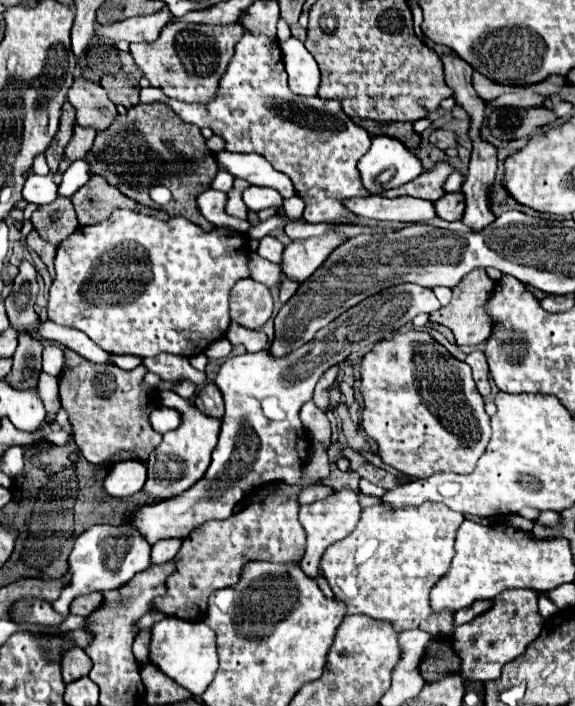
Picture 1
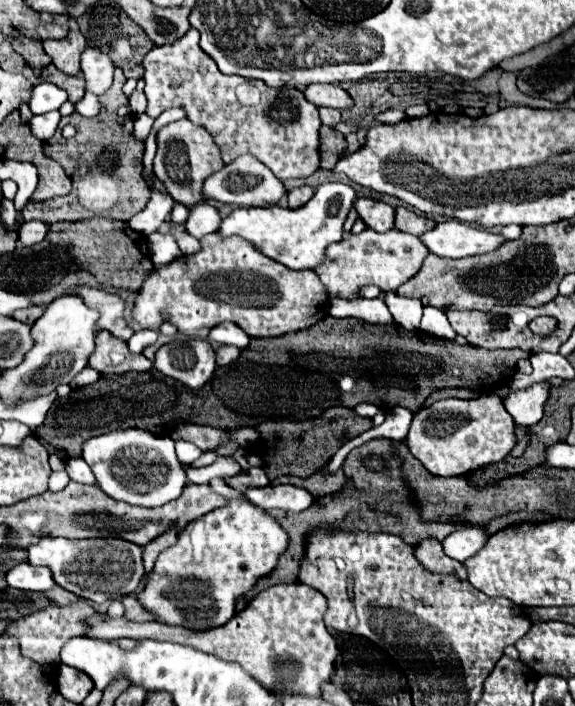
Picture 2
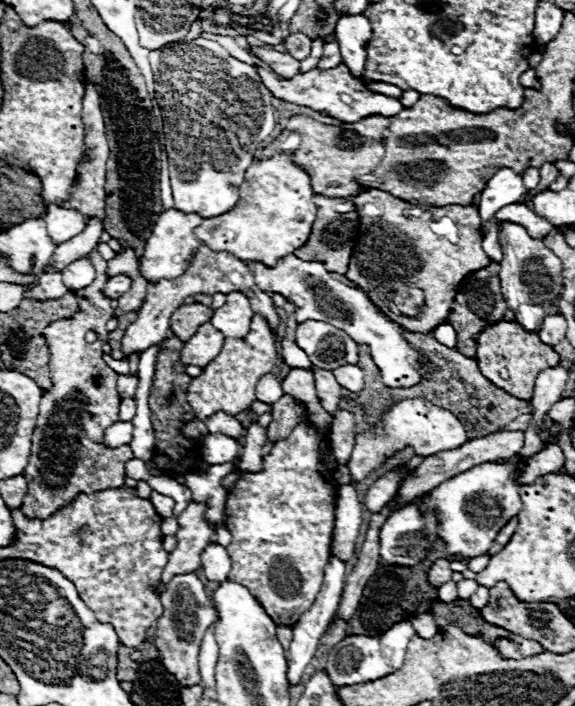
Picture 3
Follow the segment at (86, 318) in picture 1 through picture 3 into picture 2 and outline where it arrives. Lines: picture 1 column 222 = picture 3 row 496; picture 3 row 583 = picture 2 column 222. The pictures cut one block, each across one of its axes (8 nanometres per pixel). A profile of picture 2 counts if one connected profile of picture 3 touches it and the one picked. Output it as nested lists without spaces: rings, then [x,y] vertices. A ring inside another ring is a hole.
[[[212,232],[206,234],[200,244],[202,248],[196,254],[180,256],[174,262],[160,264],[146,274],[142,288],[136,292],[132,308],[132,318],[142,328],[160,328],[164,322],[170,322],[180,334],[204,340],[214,326],[222,322],[234,322],[250,338],[274,338],[308,329],[328,314],[328,294],[324,294],[324,286],[320,286],[312,270],[290,270],[284,264],[264,256],[252,242],[246,242],[240,236],[222,238],[222,234]]]

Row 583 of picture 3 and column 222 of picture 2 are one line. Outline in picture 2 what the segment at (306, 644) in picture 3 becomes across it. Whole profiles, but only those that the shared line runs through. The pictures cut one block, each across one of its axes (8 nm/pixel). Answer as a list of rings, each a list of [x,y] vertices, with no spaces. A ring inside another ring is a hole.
[[[222,322],[220,326],[212,328],[208,340],[212,342],[218,342],[218,344],[232,344],[236,346],[238,350],[244,350],[248,348],[250,344],[250,338],[244,334],[244,330],[240,330],[234,322]]]

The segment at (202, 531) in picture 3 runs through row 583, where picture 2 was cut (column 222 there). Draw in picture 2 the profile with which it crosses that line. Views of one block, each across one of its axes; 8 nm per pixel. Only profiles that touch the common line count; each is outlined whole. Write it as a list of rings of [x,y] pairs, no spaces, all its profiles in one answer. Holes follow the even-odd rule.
[[[184,118],[184,120],[172,122],[164,130],[160,130],[158,152],[154,158],[154,172],[176,202],[180,202],[188,208],[196,206],[200,202],[206,202],[204,192],[202,192],[204,180],[222,168],[224,168],[224,162],[220,158],[220,150],[204,128],[194,126],[192,122],[188,122]]]

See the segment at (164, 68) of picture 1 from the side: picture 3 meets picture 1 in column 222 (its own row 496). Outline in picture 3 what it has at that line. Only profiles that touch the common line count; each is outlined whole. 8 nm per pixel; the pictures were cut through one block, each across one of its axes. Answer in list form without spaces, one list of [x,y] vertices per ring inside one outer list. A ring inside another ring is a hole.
[[[94,248],[86,256],[96,270],[96,278],[90,286],[74,290],[78,300],[78,312],[66,320],[56,320],[46,326],[46,342],[50,348],[50,380],[52,388],[42,394],[36,430],[32,436],[32,454],[24,470],[28,482],[28,494],[20,510],[28,518],[48,518],[58,508],[66,506],[78,492],[98,492],[106,488],[118,488],[124,484],[124,464],[132,460],[128,444],[110,448],[104,444],[104,430],[118,422],[120,396],[116,390],[118,374],[108,368],[102,358],[102,346],[108,342],[106,322],[112,318],[110,298],[102,294],[108,280],[108,264]],[[96,328],[98,340],[86,344],[84,334]]]

